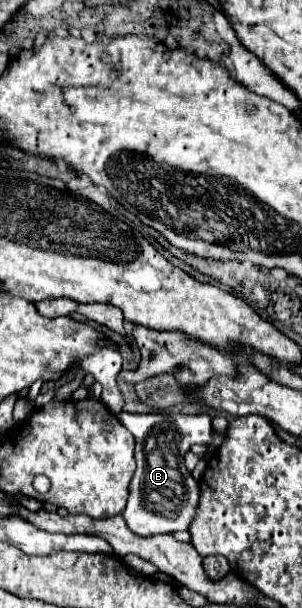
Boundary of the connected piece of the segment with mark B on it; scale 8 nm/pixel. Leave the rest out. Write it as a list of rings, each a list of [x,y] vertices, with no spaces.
[[[119,413],[123,427],[135,437],[137,469],[129,485],[129,499],[123,511],[127,527],[141,537],[187,531],[195,519],[199,505],[199,483],[185,469],[185,453],[195,443],[218,449],[227,437],[225,431],[215,431],[211,417],[201,415],[165,415],[165,413]]]

